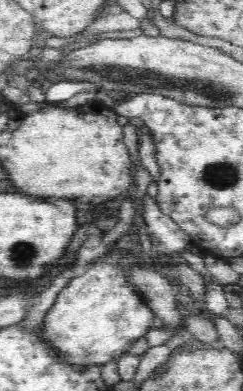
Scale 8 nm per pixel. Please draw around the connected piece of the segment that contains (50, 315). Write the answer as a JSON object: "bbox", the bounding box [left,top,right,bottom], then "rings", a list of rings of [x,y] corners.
{"bbox":[42,251,156,365],"rings":[[[112,251],[96,260],[83,265],[79,273],[69,280],[69,283],[59,292],[54,304],[50,307],[43,323],[45,324],[42,339],[54,348],[62,361],[74,365],[106,365],[109,361],[122,357],[132,350],[132,344],[152,328],[156,316],[146,305],[140,293],[134,289],[134,283],[126,277],[128,262],[124,260],[127,251]]]}

